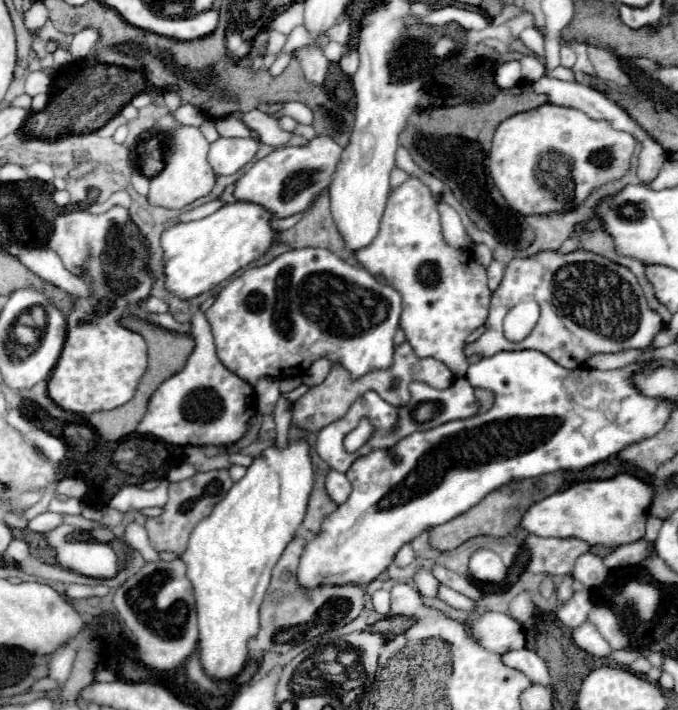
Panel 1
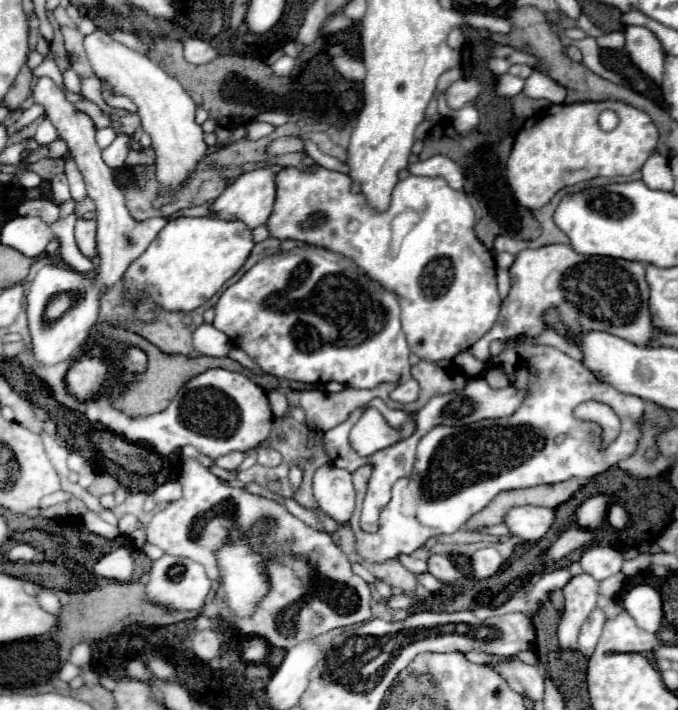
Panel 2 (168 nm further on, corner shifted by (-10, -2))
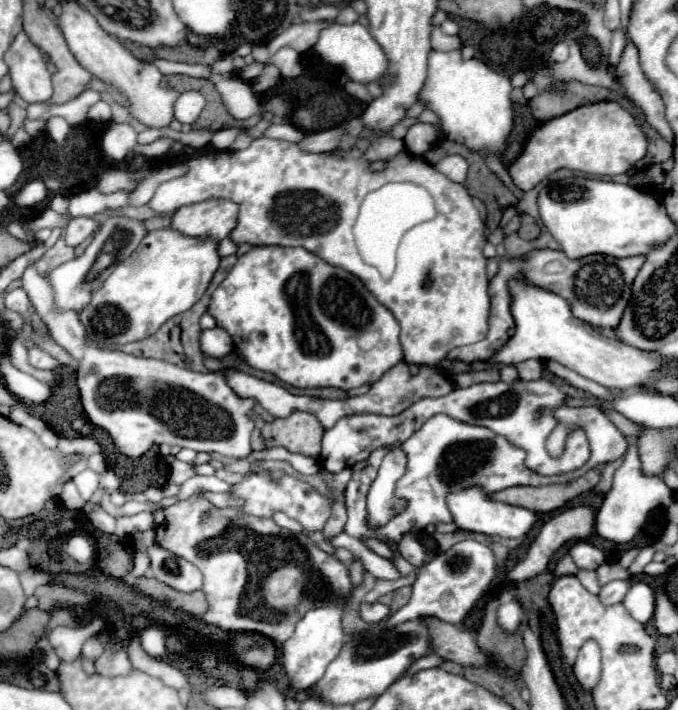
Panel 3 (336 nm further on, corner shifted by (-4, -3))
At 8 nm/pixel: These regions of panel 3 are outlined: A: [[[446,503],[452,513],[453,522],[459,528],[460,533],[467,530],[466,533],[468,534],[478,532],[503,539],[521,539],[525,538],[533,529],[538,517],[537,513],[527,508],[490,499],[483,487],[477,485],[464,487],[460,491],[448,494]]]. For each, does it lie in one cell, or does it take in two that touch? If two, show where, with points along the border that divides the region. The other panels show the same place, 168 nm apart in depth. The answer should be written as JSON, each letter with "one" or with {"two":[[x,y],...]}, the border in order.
{"A":"one"}

